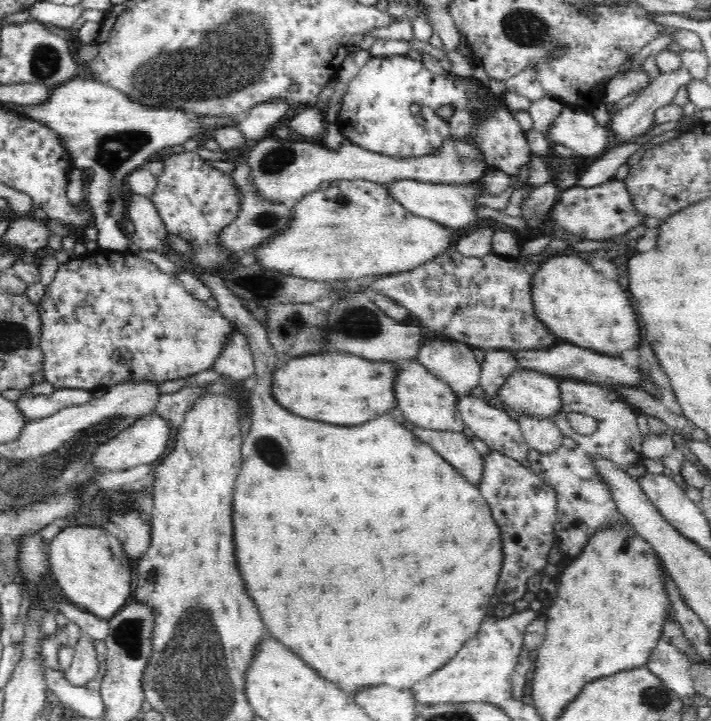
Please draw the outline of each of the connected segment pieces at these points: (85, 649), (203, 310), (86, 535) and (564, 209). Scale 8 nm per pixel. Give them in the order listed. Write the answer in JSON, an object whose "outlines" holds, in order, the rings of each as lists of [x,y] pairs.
{"outlines":[[[[82,634],[74,644],[74,648],[74,658],[64,675],[68,682],[71,682],[71,686],[86,687],[88,682],[96,676],[100,664],[96,659],[97,650],[94,640]]],[[[128,250],[100,252],[100,254],[86,256],[84,260],[72,260],[68,264],[62,264],[60,270],[56,272],[56,276],[54,276],[54,282],[48,286],[46,294],[42,296],[37,312],[40,313],[42,327],[42,330],[40,330],[42,331],[42,334],[40,334],[41,356],[43,356],[41,367],[46,380],[53,384],[54,390],[84,389],[93,391],[98,386],[114,386],[124,384],[124,382],[160,384],[166,380],[189,377],[202,372],[202,370],[210,369],[213,360],[219,355],[227,334],[232,330],[237,330],[235,324],[230,319],[226,319],[217,308],[210,309],[203,301],[194,298],[180,282],[176,281],[176,278],[162,272],[151,261],[140,259]]],[[[68,526],[50,546],[50,564],[66,600],[87,613],[109,620],[129,601],[133,592],[134,563],[128,560],[116,540],[104,527]]],[[[606,181],[598,186],[584,188],[574,185],[562,190],[557,197],[549,217],[562,227],[566,232],[580,236],[588,240],[610,240],[614,236],[622,236],[630,232],[632,228],[640,226],[644,220],[644,214],[638,214],[629,202],[628,192],[625,192],[623,181]]]]}

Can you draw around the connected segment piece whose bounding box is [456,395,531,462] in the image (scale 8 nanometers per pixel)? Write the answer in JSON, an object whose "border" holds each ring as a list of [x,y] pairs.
{"border":[[[470,396],[456,398],[458,413],[474,435],[492,450],[517,461],[526,461],[530,448],[519,428],[505,411],[488,405],[484,399]]]}

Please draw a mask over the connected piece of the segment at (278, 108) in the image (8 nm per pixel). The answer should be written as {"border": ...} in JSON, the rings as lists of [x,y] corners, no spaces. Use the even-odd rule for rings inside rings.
{"border":[[[274,99],[254,106],[234,127],[246,137],[246,140],[260,141],[263,137],[268,137],[267,131],[272,126],[286,121],[290,114],[288,103],[284,99]]]}

